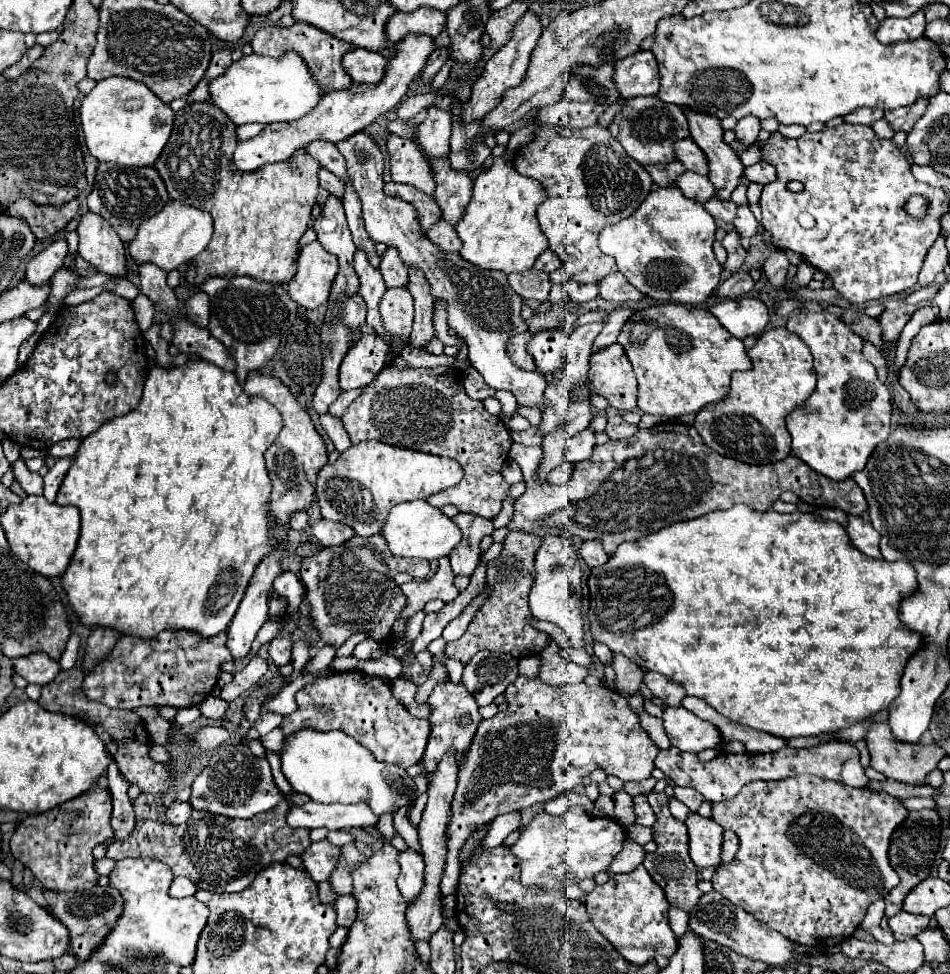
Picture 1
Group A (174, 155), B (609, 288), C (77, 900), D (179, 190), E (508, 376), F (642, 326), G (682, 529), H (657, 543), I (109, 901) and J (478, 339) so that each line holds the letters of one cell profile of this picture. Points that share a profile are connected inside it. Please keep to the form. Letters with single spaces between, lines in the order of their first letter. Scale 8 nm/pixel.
A D
B
C I
E J
F
G H

